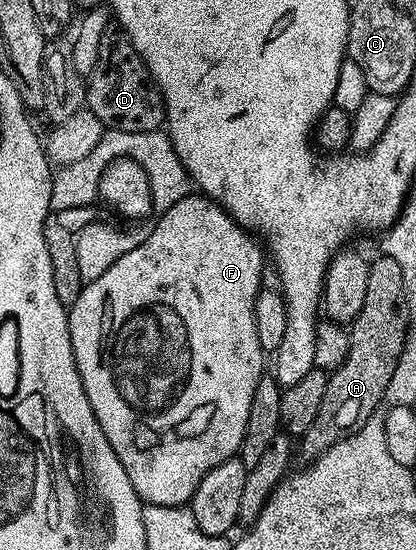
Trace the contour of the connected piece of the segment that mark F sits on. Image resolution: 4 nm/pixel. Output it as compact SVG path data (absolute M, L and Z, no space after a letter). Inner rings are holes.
M190 196L182 202L176 202L171 208L167 208L165 215L157 222L153 223L153 230L146 236L140 244L135 248L131 248L131 252L127 252L124 258L115 260L115 264L111 264L111 268L107 268L107 272L103 272L103 276L99 276L94 282L86 282L85 287L79 292L79 296L75 300L73 306L68 307L69 315L69 335L71 336L71 348L75 356L75 364L79 376L83 380L83 392L87 392L87 400L91 404L91 412L95 416L95 420L99 420L99 428L103 428L103 436L107 436L107 440L111 444L111 448L115 452L115 456L119 456L119 464L123 464L123 468L127 472L127 476L131 480L135 492L141 497L142 503L151 506L183 506L192 498L195 488L199 488L199 480L203 480L203 476L207 476L207 472L211 472L211 468L215 468L215 464L223 464L231 457L234 457L241 449L241 441L243 440L243 432L247 428L247 416L251 412L251 396L255 396L255 384L259 384L261 375L266 373L265 358L266 351L262 350L259 344L259 336L255 332L255 300L257 299L257 291L262 289L261 269L264 268L265 262L267 266L267 258L263 253L263 246L260 241L256 242L254 235L248 230L244 230L234 218L232 218L223 207L217 205L211 198L204 196Z

